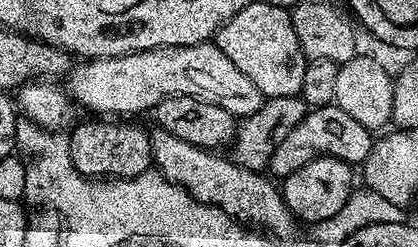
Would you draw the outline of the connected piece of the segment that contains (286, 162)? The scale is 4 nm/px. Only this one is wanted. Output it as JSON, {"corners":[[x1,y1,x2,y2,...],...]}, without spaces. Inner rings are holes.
{"corners":[[334,105,316,107,308,110,307,116,295,130,280,139,275,147,275,155,271,158,269,171,272,176,285,177,321,155,332,155,334,159,340,159,352,165,361,165,369,157,372,142,372,132,368,131,365,125,353,121,353,117,345,113,345,109]]}

